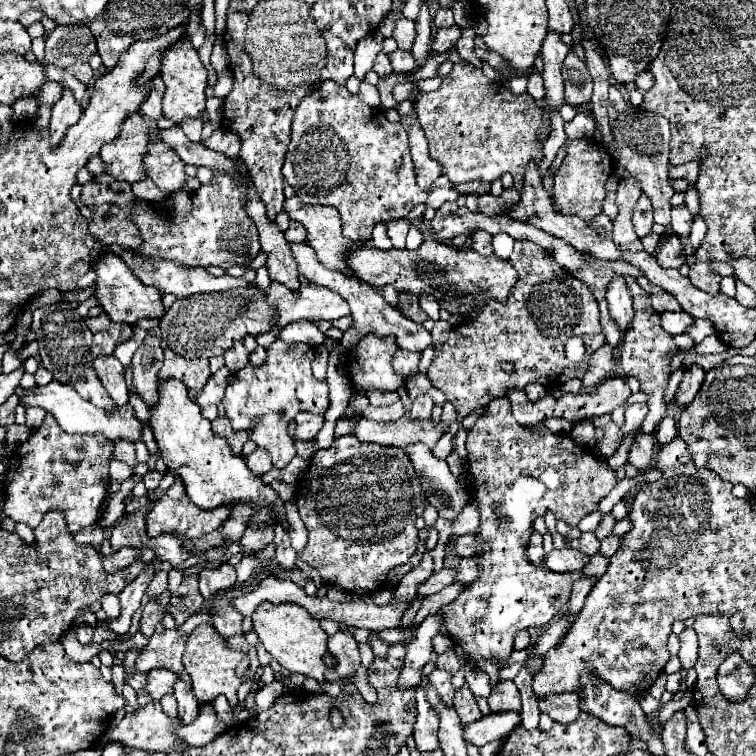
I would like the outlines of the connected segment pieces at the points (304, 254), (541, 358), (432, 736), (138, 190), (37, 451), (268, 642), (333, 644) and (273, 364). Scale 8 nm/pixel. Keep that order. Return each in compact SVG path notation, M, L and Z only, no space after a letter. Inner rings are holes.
M295 243L291 247L295 259L297 259L297 265L299 265L299 273L303 274L309 282L317 283L317 285L325 285L329 287L331 291L337 291L351 307L351 317L355 319L351 329L343 333L343 339L341 339L341 345L345 349L353 347L365 333L373 333L373 335L379 335L379 337L385 337L385 335L395 335L397 337L397 345L401 349L407 349L407 351L425 351L427 347L433 345L433 337L431 333L421 325L421 323L415 323L413 319L405 317L401 311L397 311L397 307L391 307L373 287L365 287L365 283L361 283L359 279L355 277L347 277L339 271L331 271L331 269L325 269L321 263L317 263L316 253L313 247L305 245L305 243Z
M517 239L517 241L515 241L515 249L513 249L513 253L511 253L511 257L509 257L507 261L509 261L509 263L513 265L513 269L519 273L519 279L517 279L517 283L513 285L513 291L509 291L509 299L507 299L505 303L495 301L495 299L487 299L487 301L483 303L483 307L477 311L477 317L475 317L475 319L467 319L467 321L461 321L459 325L455 325L455 327L449 331L449 339L447 339L443 345L435 347L435 357L433 357L431 367L429 367L429 371L427 371L429 381L447 395L447 401L451 401L451 403L455 405L455 409L457 409L457 413L459 413L461 417L467 417L469 413L485 407L485 405L489 403L489 399L493 399L493 397L497 397L497 395L503 395L503 393L507 393L507 391L511 391L511 389L519 389L519 391L521 391L527 383L541 383L543 387L547 387L549 391L553 391L553 389L561 389L561 385L563 385L565 381L573 379L573 377L579 377L579 379L581 379L583 373L585 373L585 361L573 363L573 361L569 361L569 359L565 357L565 341L567 341L569 337L581 337L581 339L583 339L585 349L587 349L587 359L589 359L599 347L605 345L605 337L603 337L603 333L601 333L601 323L599 323L599 305L597 305L595 297L593 297L593 291L587 287L585 281L573 277L573 275L571 275L565 267L561 267L543 247L537 247L533 241L521 241L521 239ZM503 361L513 363L513 371L511 371L511 373L501 367Z
M417 689L415 699L417 699L417 721L415 721L415 733L413 733L415 745L417 745L417 749L419 749L421 753L439 749L439 743L437 743L439 717L437 717L437 713L429 707L423 689Z
M149 177L143 179L143 181L139 181L139 183L135 183L133 185L133 193L137 197L145 199L145 201L163 201L163 199L167 199L167 195L163 195Z
M47 413L41 427L15 449L15 461L9 461L5 479L7 503L3 513L13 521L37 527L49 509L61 509L67 519L69 533L95 525L109 493L107 469L113 459L113 451L115 443L103 435L69 435L61 431L53 415Z
M261 603L253 615L253 629L267 649L281 665L283 669L289 669L293 673L301 673L307 677L317 679L319 683L325 683L325 673L331 671L331 667L323 661L323 655L327 653L327 633L319 627L317 619L313 619L301 605L297 603Z
M339 629L335 635L329 637L329 651L337 659L337 669L333 671L333 675L329 677L329 681L331 679L333 681L339 681L343 677L351 677L355 673L357 665L361 663L359 649L357 649L357 641L345 629Z
M277 339L267 349L267 359L261 367L247 363L241 371L231 375L221 405L231 419L233 429L249 431L249 439L271 453L275 467L285 467L295 457L295 447L289 443L287 425L299 411L325 413L329 407L327 381L313 377L311 363L315 349L309 343L287 344Z

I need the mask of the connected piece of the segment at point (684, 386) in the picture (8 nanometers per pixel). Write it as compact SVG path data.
M691 365L687 371L685 371L685 377L673 397L673 403L679 407L679 409L685 409L693 397L697 395L701 383L703 383L703 377L705 377L705 371L699 367L699 365Z

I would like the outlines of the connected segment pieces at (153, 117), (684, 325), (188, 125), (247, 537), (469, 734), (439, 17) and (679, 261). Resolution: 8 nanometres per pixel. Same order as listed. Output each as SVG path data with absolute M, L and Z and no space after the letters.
M157 77L153 81L153 91L145 99L145 103L141 103L141 109L139 109L151 123L157 123L163 117L161 115L161 99L163 99L163 93L165 93L165 85L163 85L161 77Z
M681 311L681 313L663 313L661 315L661 327L671 335L685 333L693 323L695 323L695 319L691 315L687 315L685 311Z
M183 119L183 121L181 121L181 129L183 129L183 133L185 133L191 141L201 141L203 121L201 121L201 119Z
M247 527L245 535L243 535L241 541L239 541L239 543L241 543L241 553L251 555L251 553L263 549L267 543L271 543L273 537L275 537L273 527L263 527L261 531L253 531L251 527Z
M503 711L481 717L465 727L465 739L483 747L489 741L505 739L513 729L521 725L521 711Z
M441 7L441 9L435 13L433 23L435 23L435 27L451 27L451 25L455 23L451 9L443 9L443 7Z
M671 235L657 253L657 263L663 269L679 269L685 263L685 259L687 259L687 255L683 251L681 239L675 235Z

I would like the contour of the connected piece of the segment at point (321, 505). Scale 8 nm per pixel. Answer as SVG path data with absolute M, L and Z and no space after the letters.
M344 435L333 443L333 447L317 451L309 467L303 471L301 481L295 483L295 505L309 533L309 541L299 557L319 571L327 585L337 585L359 595L371 593L385 583L385 577L393 567L407 563L413 555L419 543L415 509L425 501L421 479L403 449L371 445L357 441L353 435Z

